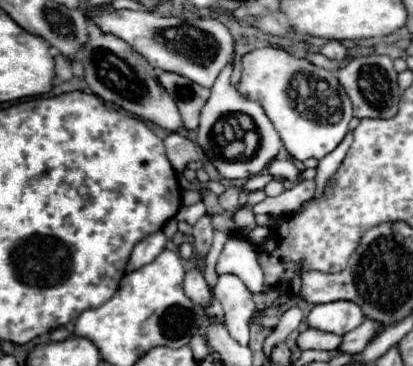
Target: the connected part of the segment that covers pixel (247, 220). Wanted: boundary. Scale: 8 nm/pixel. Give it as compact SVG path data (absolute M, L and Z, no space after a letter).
M242 209L242 211L236 211L236 231L238 233L244 233L248 235L254 227L256 227L256 221L254 221L254 213L248 211L248 209Z

